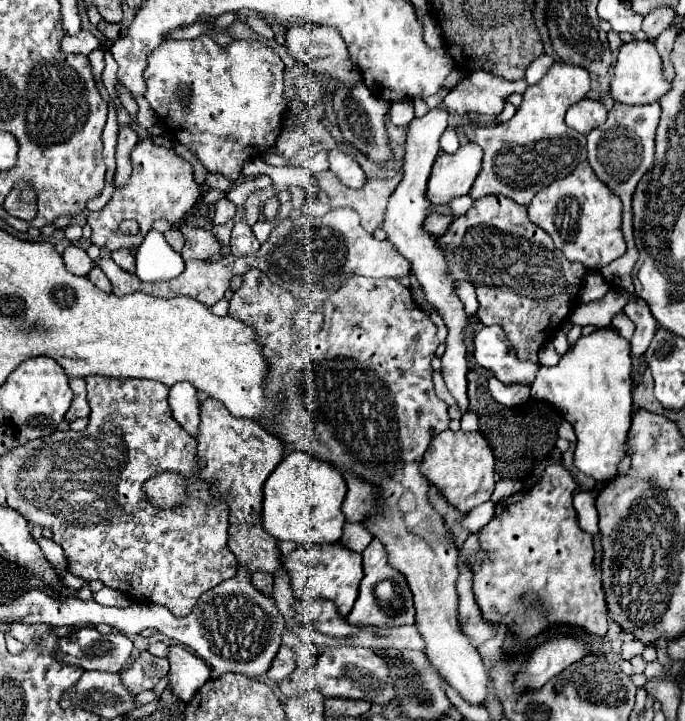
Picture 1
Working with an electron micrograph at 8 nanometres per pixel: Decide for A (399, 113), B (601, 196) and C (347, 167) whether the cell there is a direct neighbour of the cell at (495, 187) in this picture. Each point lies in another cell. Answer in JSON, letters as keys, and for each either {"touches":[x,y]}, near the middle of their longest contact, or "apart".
{"A":"apart","B":{"touches":[556,180]},"C":"apart"}

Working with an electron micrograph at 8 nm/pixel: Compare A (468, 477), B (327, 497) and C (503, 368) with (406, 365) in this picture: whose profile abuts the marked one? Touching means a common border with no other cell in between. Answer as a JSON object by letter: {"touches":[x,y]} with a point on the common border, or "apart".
{"A":{"touches":[424,454]},"B":{"touches":[317,458]},"C":"apart"}

